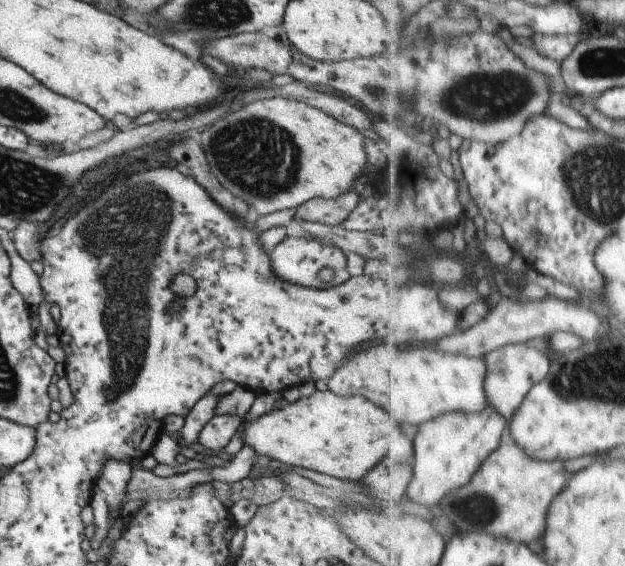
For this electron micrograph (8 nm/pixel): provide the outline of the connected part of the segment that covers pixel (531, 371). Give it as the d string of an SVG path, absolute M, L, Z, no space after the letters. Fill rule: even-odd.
M530 343L509 344L486 353L483 357L486 363L485 389L492 404L507 418L507 431L509 422L515 410L525 400L530 389L540 382L549 371L550 360L548 354L534 348Z

